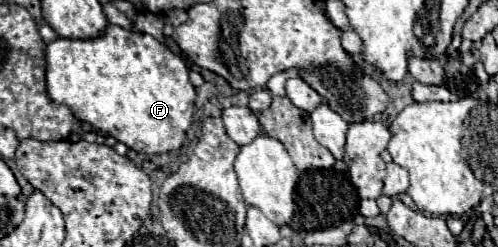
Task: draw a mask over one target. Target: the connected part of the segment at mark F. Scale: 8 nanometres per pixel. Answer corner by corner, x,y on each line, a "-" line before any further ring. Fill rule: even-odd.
107,24
97,38
57,38
47,44
47,52
47,94
53,102
69,106
75,118
89,122
137,152
161,154
181,148
195,110
195,88
189,82
189,70
183,58
173,54
165,44
149,34

